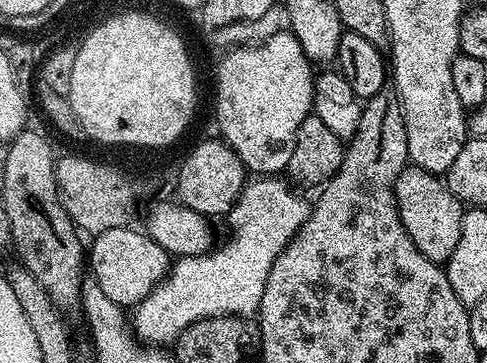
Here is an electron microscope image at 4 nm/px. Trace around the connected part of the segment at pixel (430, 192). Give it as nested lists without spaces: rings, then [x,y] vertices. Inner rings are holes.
[[[414,166],[401,170],[395,183],[395,201],[413,246],[417,246],[417,250],[421,250],[421,254],[433,263],[446,265],[453,250],[457,250],[457,242],[461,242],[461,222],[465,211],[463,201],[447,189],[446,183],[436,173]]]

